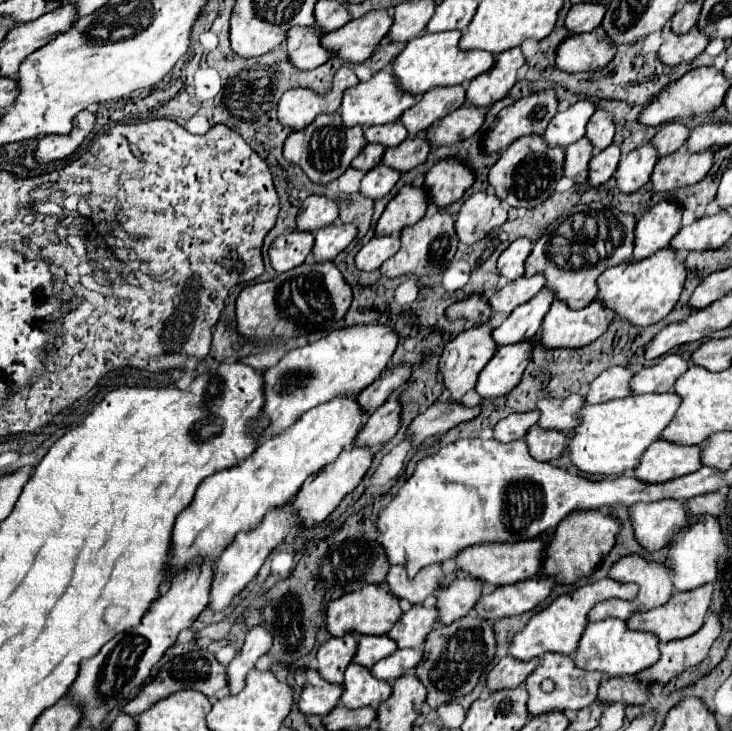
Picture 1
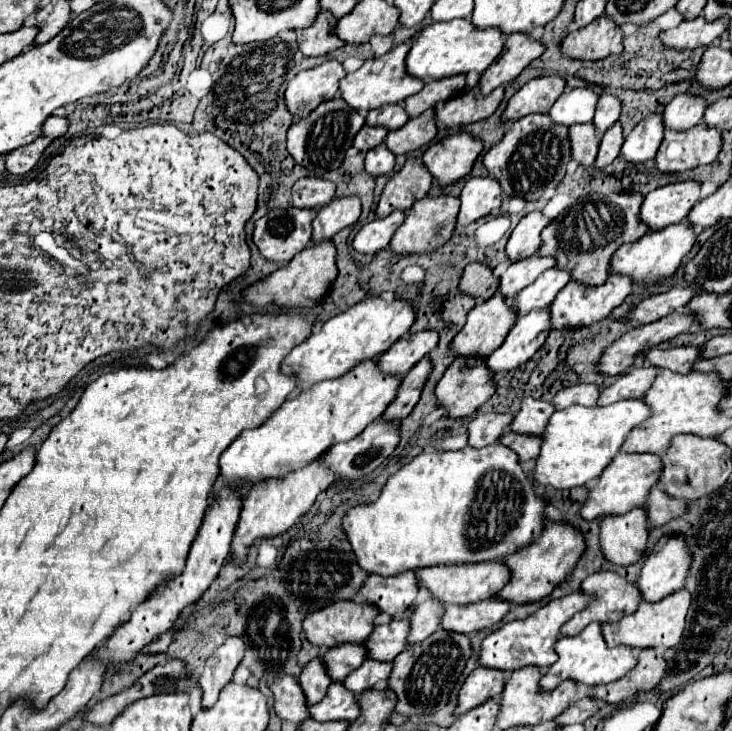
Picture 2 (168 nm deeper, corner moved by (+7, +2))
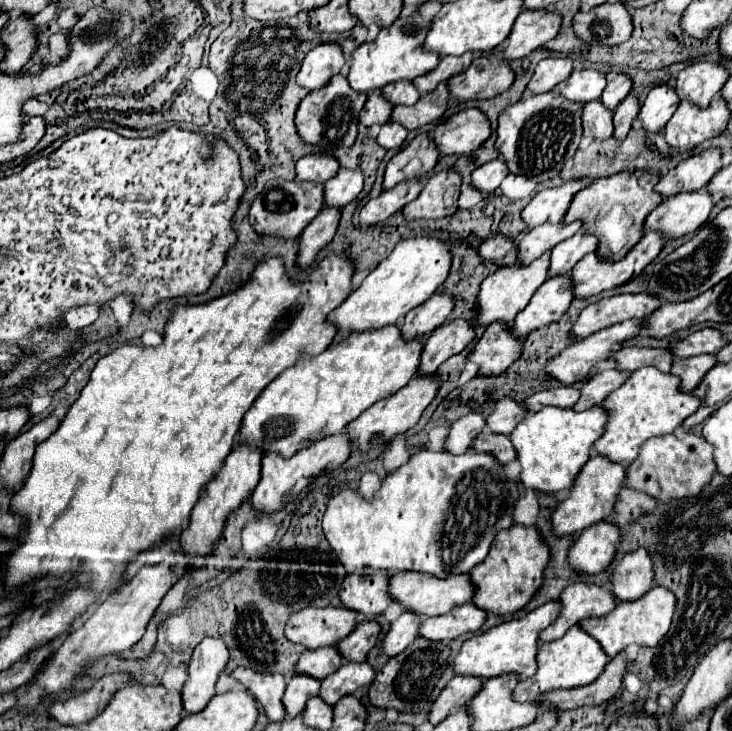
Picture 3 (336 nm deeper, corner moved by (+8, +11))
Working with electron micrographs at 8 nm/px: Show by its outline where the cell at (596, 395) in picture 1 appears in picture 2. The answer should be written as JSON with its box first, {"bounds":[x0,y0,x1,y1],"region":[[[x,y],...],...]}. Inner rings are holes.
{"bounds":[553,383,601,409],"region":[[[595,383],[569,385],[569,387],[563,387],[563,389],[557,393],[557,397],[553,399],[553,405],[555,405],[557,409],[565,409],[565,407],[571,407],[571,405],[591,407],[591,405],[597,405],[599,395],[601,395],[601,387],[595,385]]]}

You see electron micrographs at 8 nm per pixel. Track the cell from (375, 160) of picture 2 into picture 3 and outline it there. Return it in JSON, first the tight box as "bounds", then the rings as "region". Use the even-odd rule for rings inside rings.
{"bounds":[378,120,408,148],"region":[[[388,120],[386,124],[382,124],[380,128],[380,134],[378,134],[378,142],[384,146],[384,148],[398,148],[402,146],[402,142],[406,140],[408,136],[408,130],[402,126],[402,124],[396,124],[394,120]]]}

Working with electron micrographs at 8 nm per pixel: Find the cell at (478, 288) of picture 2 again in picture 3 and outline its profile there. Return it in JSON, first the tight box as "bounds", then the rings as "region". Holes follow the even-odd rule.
{"bounds":[480,234,516,266],"region":[[[490,234],[480,244],[480,256],[484,260],[492,260],[496,266],[506,266],[516,262],[516,244],[512,236],[506,234]]]}

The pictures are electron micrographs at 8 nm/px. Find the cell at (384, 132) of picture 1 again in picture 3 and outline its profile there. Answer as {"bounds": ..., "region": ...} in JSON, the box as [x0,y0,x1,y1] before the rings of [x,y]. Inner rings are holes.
{"bounds":[382,80,420,106],"region":[[[406,80],[406,82],[400,82],[400,84],[388,84],[388,88],[382,90],[384,96],[396,106],[396,104],[416,104],[418,98],[420,98],[420,92],[416,92],[416,86]]]}

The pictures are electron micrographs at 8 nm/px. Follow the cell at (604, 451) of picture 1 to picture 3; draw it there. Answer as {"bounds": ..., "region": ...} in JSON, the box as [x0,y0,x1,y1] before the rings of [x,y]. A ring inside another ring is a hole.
{"bounds":[510,406,608,494],"region":[[[594,406],[584,412],[574,412],[572,408],[542,408],[540,412],[528,414],[510,434],[512,446],[516,448],[516,458],[520,460],[520,482],[524,488],[536,492],[556,494],[572,486],[576,474],[590,458],[592,444],[604,434],[604,424],[608,414],[602,406]]]}

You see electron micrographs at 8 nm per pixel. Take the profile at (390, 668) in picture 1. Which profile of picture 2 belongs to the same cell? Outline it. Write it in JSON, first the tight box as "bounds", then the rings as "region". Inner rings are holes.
{"bounds":[343,659,393,693],"region":[[[367,659],[359,669],[355,669],[351,675],[345,677],[343,685],[353,691],[353,693],[361,693],[365,689],[373,689],[373,687],[381,687],[387,683],[389,673],[393,669],[391,661],[371,661]]]}

